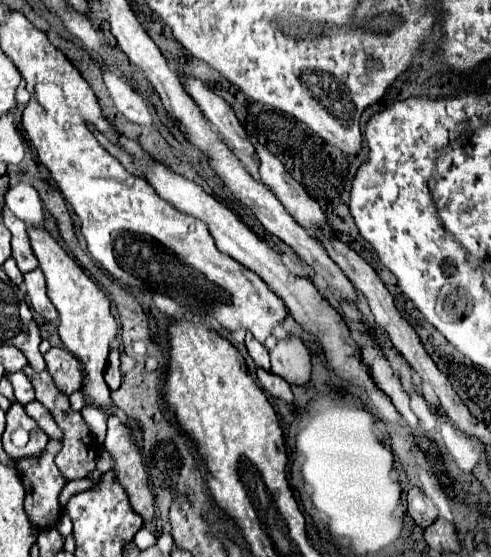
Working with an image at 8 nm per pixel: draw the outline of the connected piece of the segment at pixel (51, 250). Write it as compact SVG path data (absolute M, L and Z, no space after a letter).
M28 226L28 238L40 262L40 270L44 272L48 282L48 298L60 314L58 334L68 352L72 352L84 366L86 380L82 392L88 404L98 408L108 408L112 400L110 400L110 388L104 382L104 368L110 344L118 334L118 322L110 312L110 300L98 288L98 284L76 264L76 260L66 254L66 250L56 242L56 238L52 238L52 234L44 226Z

